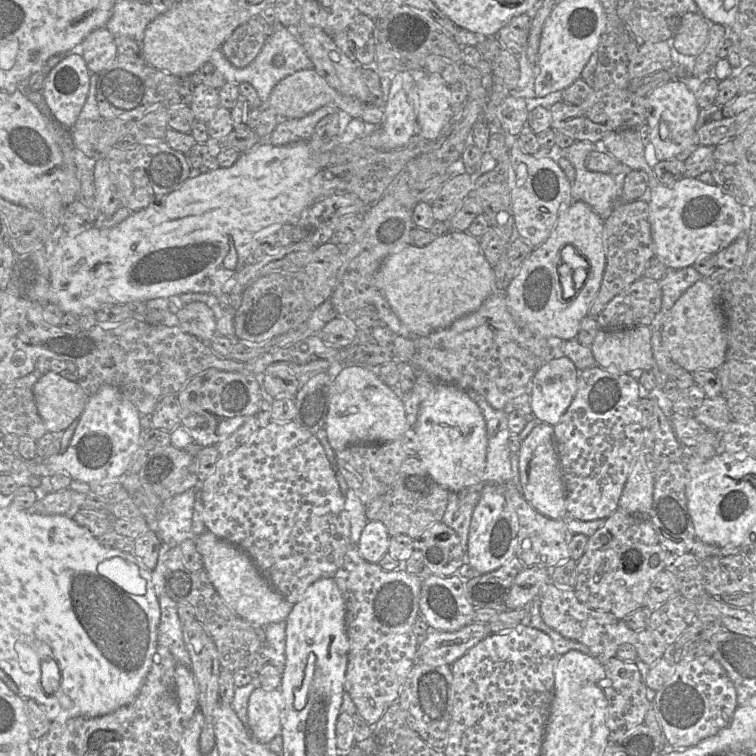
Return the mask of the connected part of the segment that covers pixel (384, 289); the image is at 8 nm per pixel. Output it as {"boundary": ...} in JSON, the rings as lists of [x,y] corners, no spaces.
{"boundary":[[[448,231],[436,236],[426,246],[410,243],[390,254],[380,266],[377,286],[400,319],[404,333],[412,337],[426,336],[433,331],[449,327],[456,320],[475,312],[496,292],[493,267],[483,255],[478,238],[460,231]]]}

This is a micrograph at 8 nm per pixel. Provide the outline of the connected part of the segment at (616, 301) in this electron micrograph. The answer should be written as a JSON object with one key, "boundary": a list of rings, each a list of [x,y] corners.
{"boundary":[[[642,276],[616,295],[596,317],[600,329],[649,326],[662,305],[660,281]]]}

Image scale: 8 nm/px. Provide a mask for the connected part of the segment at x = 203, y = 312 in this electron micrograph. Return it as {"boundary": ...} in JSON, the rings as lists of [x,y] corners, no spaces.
{"boundary":[[[194,301],[185,304],[177,313],[180,328],[205,343],[217,335],[213,310],[205,303]]]}

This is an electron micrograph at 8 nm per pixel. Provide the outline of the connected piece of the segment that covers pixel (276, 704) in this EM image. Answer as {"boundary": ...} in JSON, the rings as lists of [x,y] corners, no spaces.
{"boundary":[[[256,687],[248,700],[248,729],[255,740],[267,745],[281,735],[283,696],[279,689]]]}

